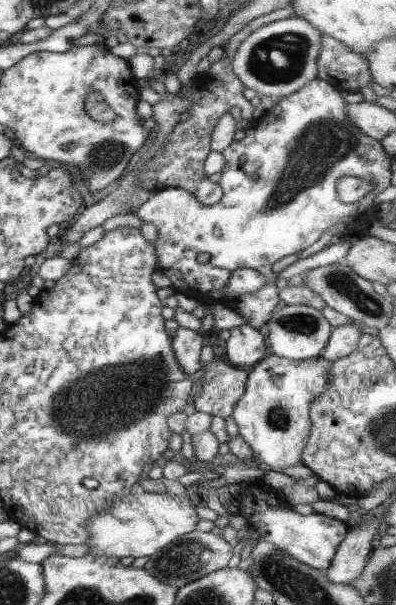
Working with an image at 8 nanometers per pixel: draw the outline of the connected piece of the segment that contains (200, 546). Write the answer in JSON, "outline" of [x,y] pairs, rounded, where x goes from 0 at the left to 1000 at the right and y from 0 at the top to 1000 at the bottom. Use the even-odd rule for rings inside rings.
{"outline":[[[495,874],[444,889],[437,898],[376,919],[379,924],[361,940],[394,954],[399,960],[452,974],[530,945],[568,939],[591,914],[586,906],[586,901],[571,896],[561,884]]]}

